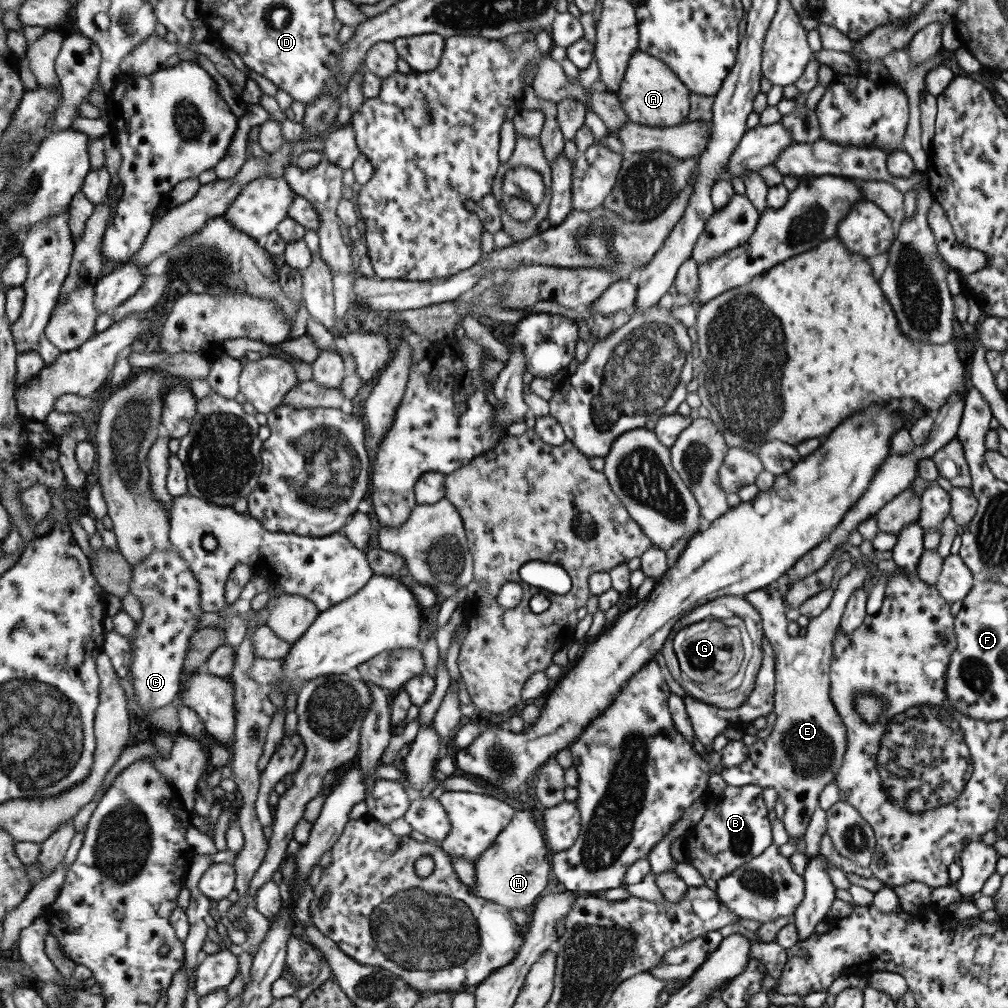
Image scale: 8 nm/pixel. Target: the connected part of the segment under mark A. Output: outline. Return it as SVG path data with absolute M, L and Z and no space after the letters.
M640 50L633 53L633 64L629 64L629 72L625 72L625 84L621 84L621 92L615 94L629 122L639 125L671 127L680 124L688 115L690 92L663 61Z

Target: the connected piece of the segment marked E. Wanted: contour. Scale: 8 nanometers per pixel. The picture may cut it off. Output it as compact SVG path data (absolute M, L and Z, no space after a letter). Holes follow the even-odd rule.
M863 556L862 562L855 562L843 576L832 594L829 606L824 612L810 620L803 636L791 637L785 627L785 616L777 618L777 594L771 585L748 592L745 601L760 614L762 634L772 646L774 659L773 708L775 721L771 733L754 741L747 747L746 760L737 767L723 768L720 777L726 786L748 784L769 787L776 790L785 807L781 823L789 842L802 838L807 824L817 806L817 795L824 786L831 783L842 761L846 747L845 727L829 698L829 667L832 655L832 640L849 600L851 591L863 587L867 571L872 567ZM773 756L787 756L791 764L791 782L785 786L785 770L773 770Z

